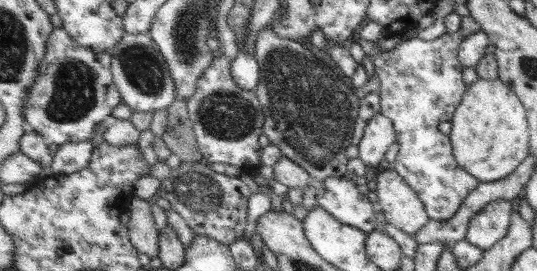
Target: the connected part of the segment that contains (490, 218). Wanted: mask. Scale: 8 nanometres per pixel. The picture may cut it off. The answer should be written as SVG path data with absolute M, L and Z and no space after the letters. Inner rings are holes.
M500 199L487 203L479 214L470 219L464 239L479 249L489 249L507 233L513 210L511 200Z

